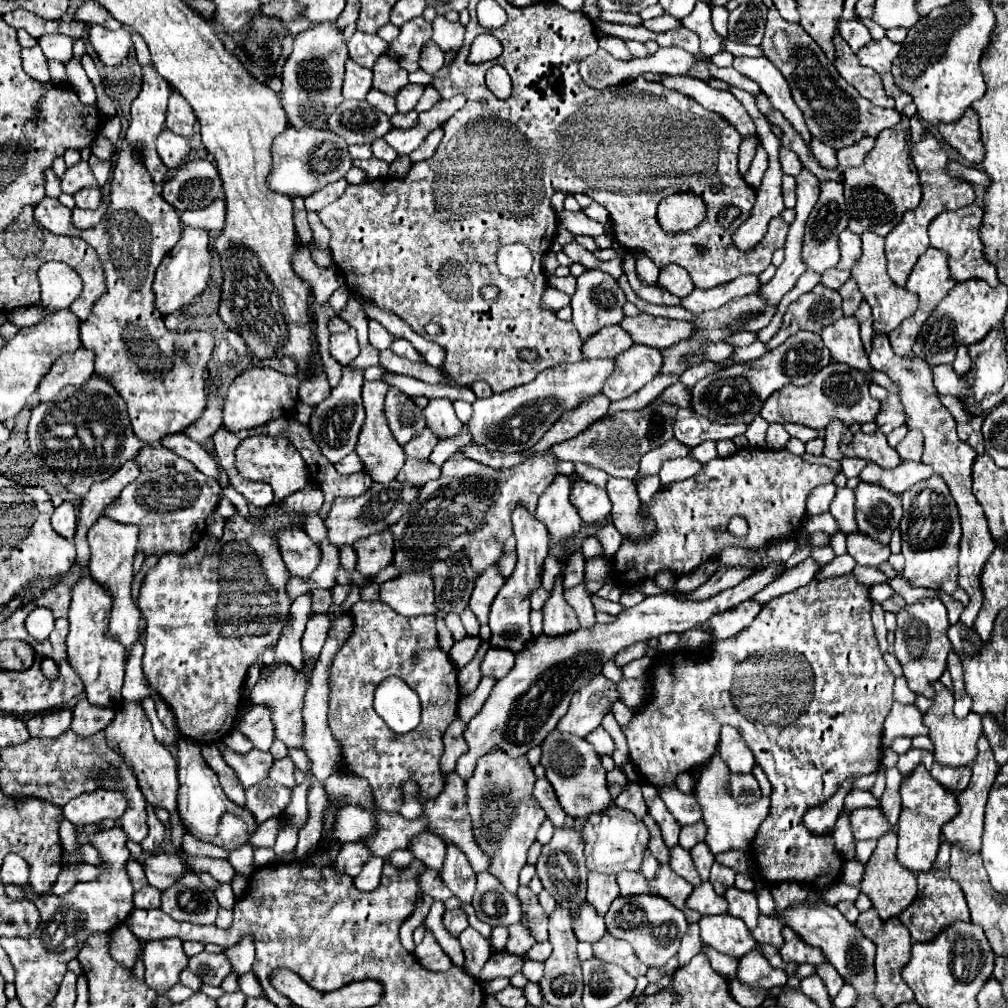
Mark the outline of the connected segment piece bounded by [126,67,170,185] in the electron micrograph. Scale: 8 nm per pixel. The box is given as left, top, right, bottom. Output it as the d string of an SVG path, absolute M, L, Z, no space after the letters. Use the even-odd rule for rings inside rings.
M144 67L142 71L144 71L144 83L142 83L140 95L132 103L132 121L130 121L130 127L126 131L126 139L132 145L140 145L140 163L150 173L152 181L156 185L160 185L160 183L164 183L168 169L164 167L164 163L162 163L162 159L160 159L160 155L156 151L156 137L164 129L166 103L168 103L168 95L170 95L170 85L164 83L164 79L160 79L160 75L156 75L156 71L152 67Z

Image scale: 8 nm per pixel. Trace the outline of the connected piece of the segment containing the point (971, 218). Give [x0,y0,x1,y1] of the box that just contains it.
[928,203,998,287]

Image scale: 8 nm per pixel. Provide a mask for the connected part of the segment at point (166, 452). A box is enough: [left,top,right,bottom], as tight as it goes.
[104,445,220,557]

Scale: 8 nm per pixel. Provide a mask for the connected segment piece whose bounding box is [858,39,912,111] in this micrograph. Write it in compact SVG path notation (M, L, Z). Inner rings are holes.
M880 39L880 41L870 41L868 45L864 45L864 47L858 51L858 59L860 59L860 63L864 63L864 65L868 65L868 67L872 67L874 71L880 73L886 91L888 91L888 93L894 97L894 101L896 101L896 109L902 111L904 105L912 103L912 97L910 97L908 93L904 93L902 89L896 87L894 77L892 77L892 73L890 73L892 61L894 61L894 57L898 55L898 51L900 51L900 45L892 43L890 39Z

